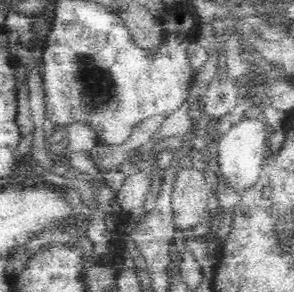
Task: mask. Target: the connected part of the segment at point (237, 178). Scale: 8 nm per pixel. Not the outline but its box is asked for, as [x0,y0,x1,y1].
[218,119,270,192]

